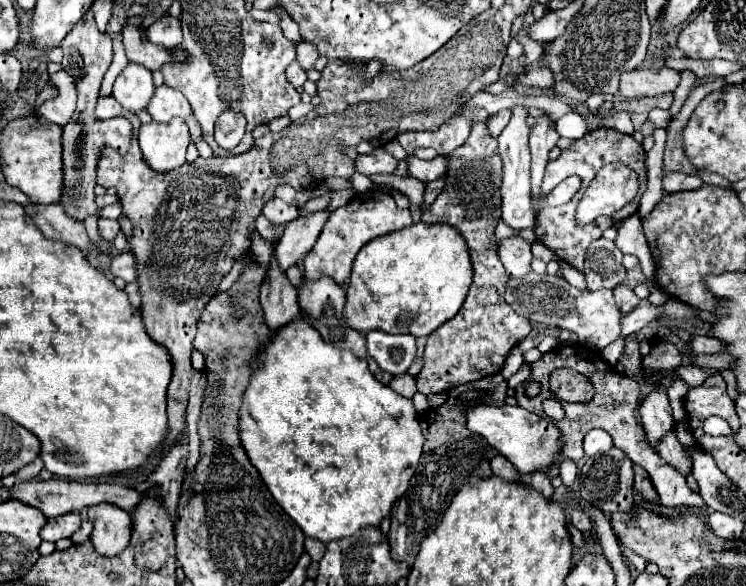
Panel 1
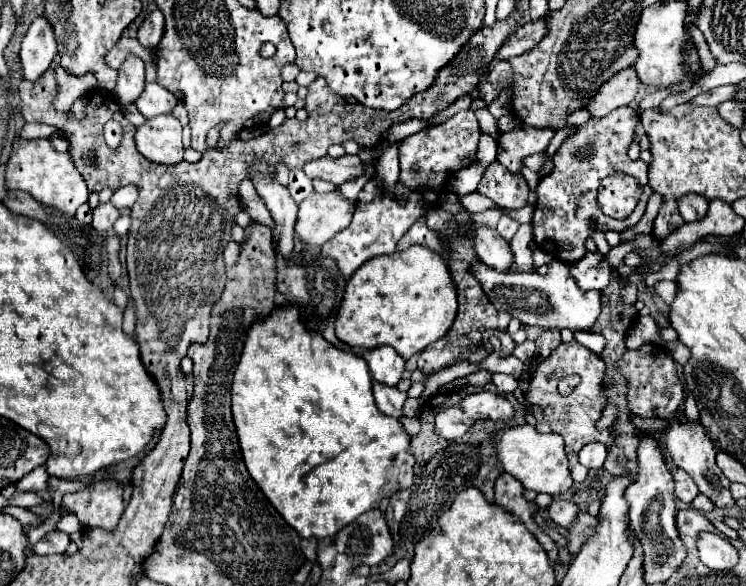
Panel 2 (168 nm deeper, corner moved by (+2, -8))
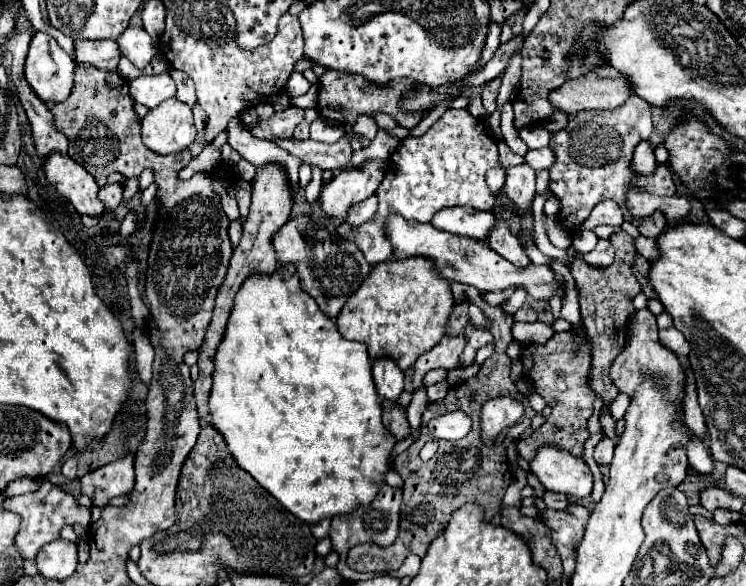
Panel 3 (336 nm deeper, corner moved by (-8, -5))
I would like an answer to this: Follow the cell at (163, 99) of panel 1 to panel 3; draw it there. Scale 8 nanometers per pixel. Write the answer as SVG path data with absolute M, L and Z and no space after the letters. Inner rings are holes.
M167 73L151 75L151 77L141 75L133 81L129 81L129 91L131 91L131 97L135 99L135 103L155 109L165 99L175 97L175 81Z

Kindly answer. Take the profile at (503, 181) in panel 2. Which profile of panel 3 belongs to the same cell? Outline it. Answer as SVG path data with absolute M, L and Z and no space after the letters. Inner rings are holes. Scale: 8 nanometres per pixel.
M447 109L445 115L421 137L399 143L391 155L385 179L375 193L379 197L379 209L367 223L351 227L341 223L339 235L353 241L363 253L367 263L377 265L393 257L391 241L387 239L387 217L401 215L403 219L413 219L417 223L431 223L437 211L455 205L469 205L481 211L491 211L501 197L509 199L521 211L529 213L535 197L535 169L527 163L515 167L503 167L505 185L501 193L493 193L487 185L487 171L501 167L497 143L487 133L481 119L473 117L467 109Z

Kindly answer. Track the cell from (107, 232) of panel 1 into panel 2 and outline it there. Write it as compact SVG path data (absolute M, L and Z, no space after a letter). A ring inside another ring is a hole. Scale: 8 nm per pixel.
M105 202L105 204L95 206L91 212L93 212L93 222L91 222L91 226L93 226L97 232L109 232L109 230L113 228L113 222L121 216L119 210L117 210L111 202Z

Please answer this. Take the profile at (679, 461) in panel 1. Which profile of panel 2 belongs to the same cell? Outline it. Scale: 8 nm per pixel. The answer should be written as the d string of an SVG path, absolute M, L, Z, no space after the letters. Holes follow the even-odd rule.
M677 466L671 468L671 474L673 474L673 480L675 480L675 496L677 496L677 500L681 500L683 504L691 504L693 498L699 494L697 484L691 480L689 474L685 474Z

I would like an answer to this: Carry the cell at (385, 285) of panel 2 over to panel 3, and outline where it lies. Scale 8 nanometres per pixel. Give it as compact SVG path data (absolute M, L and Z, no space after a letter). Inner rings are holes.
M389 259L387 263L377 263L343 305L337 315L337 329L345 339L365 343L371 359L393 357L405 371L419 355L433 349L443 339L453 305L451 285L439 275L433 259Z

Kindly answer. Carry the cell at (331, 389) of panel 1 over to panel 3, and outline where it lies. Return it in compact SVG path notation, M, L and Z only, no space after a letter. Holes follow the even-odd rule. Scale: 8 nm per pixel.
M281 267L275 275L253 275L243 283L235 299L231 319L225 329L225 339L217 351L217 371L213 375L209 409L211 409L213 425L227 439L227 447L231 447L231 455L235 455L235 461L239 463L239 467L245 467L245 471L251 473L261 487L265 487L271 495L275 495L275 499L279 499L279 503L283 503L287 511L303 519L305 523L315 525L315 523L321 523L323 519L349 515L351 511L369 505L385 485L385 473L391 469L391 451L397 441L387 431L387 427L383 427L383 421L381 421L381 401L375 391L375 383L371 379L371 359L369 359L367 347L363 343L341 337L341 333L337 331L337 325L329 317L325 317L317 301L301 289L293 267Z

